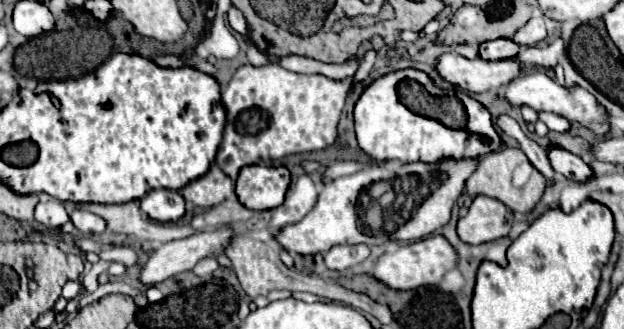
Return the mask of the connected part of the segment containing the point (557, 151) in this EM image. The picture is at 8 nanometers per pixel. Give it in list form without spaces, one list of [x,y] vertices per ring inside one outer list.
[[[550,145],[546,153],[548,153],[552,169],[572,181],[586,181],[592,175],[592,169],[578,155],[570,153],[558,145]]]

